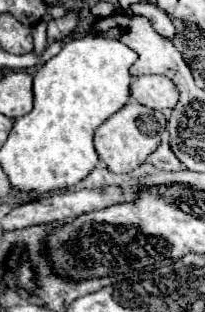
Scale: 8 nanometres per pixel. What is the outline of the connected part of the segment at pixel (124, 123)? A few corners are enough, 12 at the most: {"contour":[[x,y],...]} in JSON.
{"contour":[[130,99],[96,129],[110,171],[130,173],[162,143],[166,119]]}

